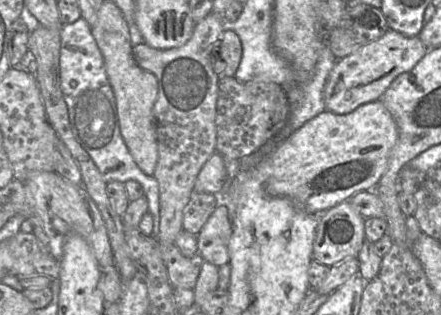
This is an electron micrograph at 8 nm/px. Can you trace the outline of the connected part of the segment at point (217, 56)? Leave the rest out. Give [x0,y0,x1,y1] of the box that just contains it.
[212,27,242,78]

